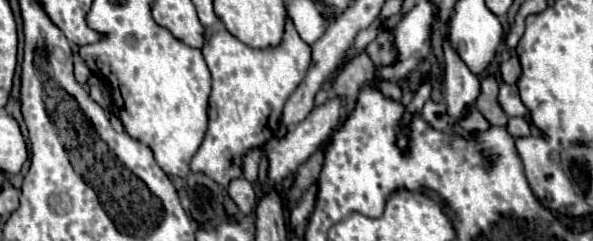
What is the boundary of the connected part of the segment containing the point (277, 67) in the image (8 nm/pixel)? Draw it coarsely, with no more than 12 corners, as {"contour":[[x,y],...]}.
{"contour":[[286,17],[276,47],[204,43],[210,125],[190,161],[228,187],[276,133],[312,49]]}

